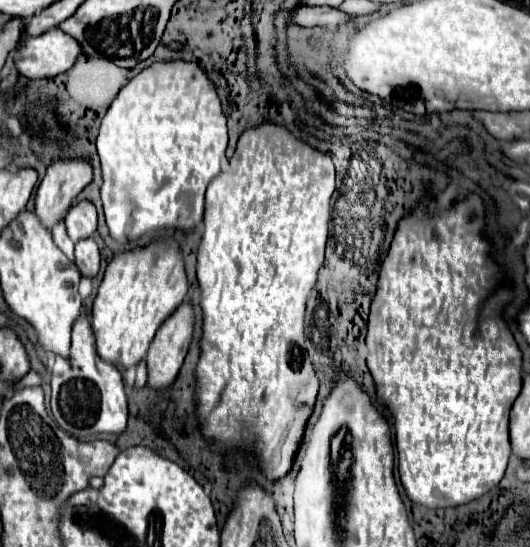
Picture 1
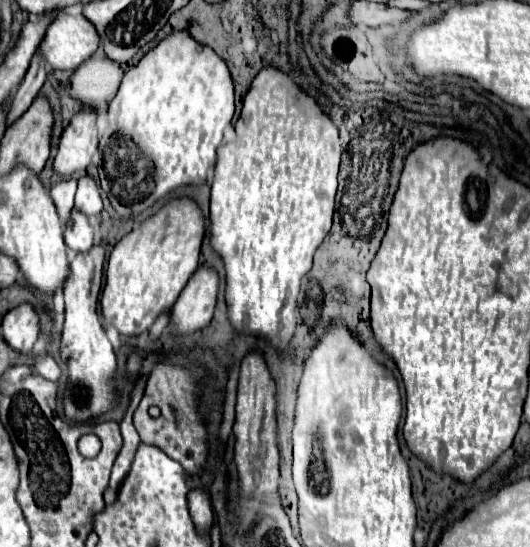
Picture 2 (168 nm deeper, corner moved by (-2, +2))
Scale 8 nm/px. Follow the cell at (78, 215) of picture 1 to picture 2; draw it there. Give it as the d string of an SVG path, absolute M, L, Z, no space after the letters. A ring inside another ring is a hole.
M82 176L78 180L78 190L76 190L76 204L78 210L82 210L84 214L92 216L92 214L100 214L102 210L102 198L98 192L98 186L92 178Z

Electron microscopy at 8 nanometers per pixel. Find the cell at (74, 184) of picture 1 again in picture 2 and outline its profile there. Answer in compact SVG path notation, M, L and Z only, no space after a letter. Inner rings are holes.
M82 108L64 128L54 160L54 168L62 178L70 178L76 172L86 170L86 166L92 162L92 156L98 150L96 118L98 116L94 110Z

